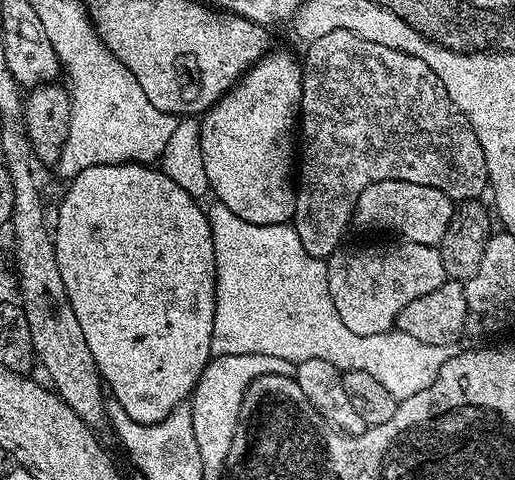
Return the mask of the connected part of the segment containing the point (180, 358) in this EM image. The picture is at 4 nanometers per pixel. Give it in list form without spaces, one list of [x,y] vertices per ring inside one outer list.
[[[148,163],[99,164],[91,166],[90,169],[79,173],[76,179],[68,186],[70,188],[66,190],[65,197],[62,198],[61,205],[57,208],[57,232],[55,228],[52,237],[53,249],[59,262],[59,274],[63,278],[63,286],[67,290],[67,298],[71,302],[71,310],[75,310],[75,318],[79,318],[79,326],[83,326],[83,338],[87,338],[87,347],[91,349],[91,358],[95,358],[95,366],[101,372],[104,387],[111,393],[112,399],[113,396],[117,399],[118,406],[122,408],[120,411],[140,424],[158,424],[159,421],[170,416],[176,408],[182,407],[192,397],[193,389],[197,386],[197,380],[203,374],[203,370],[209,365],[211,359],[215,298],[217,297],[217,271],[215,270],[215,246],[213,245],[213,235],[211,234],[211,226],[209,225],[206,209],[204,207],[200,208],[197,205],[200,203],[191,194],[187,194],[187,190],[183,190],[183,186],[175,186],[175,182],[171,182],[171,178],[167,178],[167,174],[162,172],[160,167],[150,166]]]

